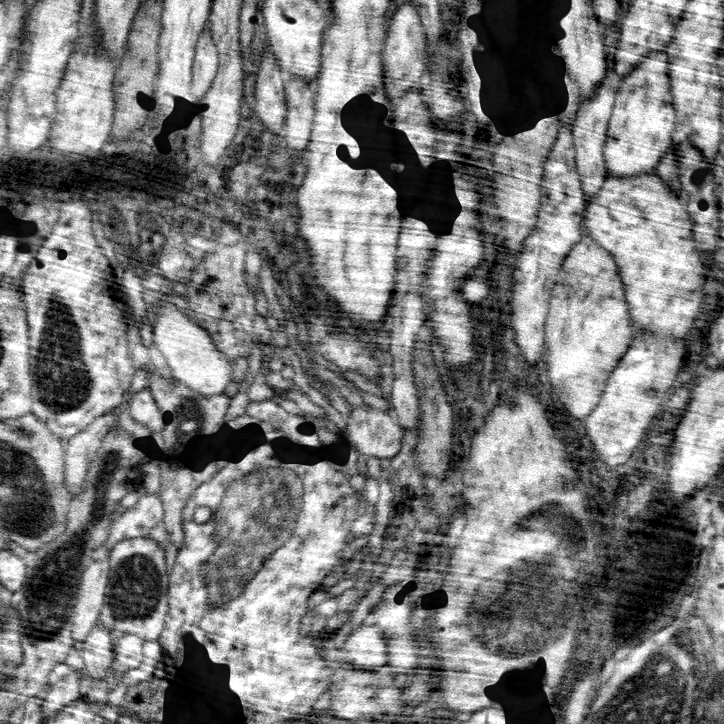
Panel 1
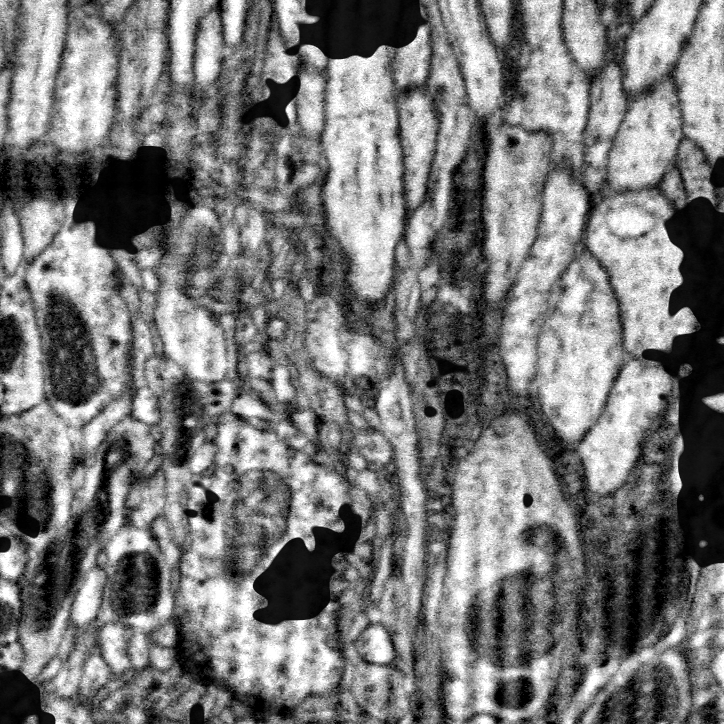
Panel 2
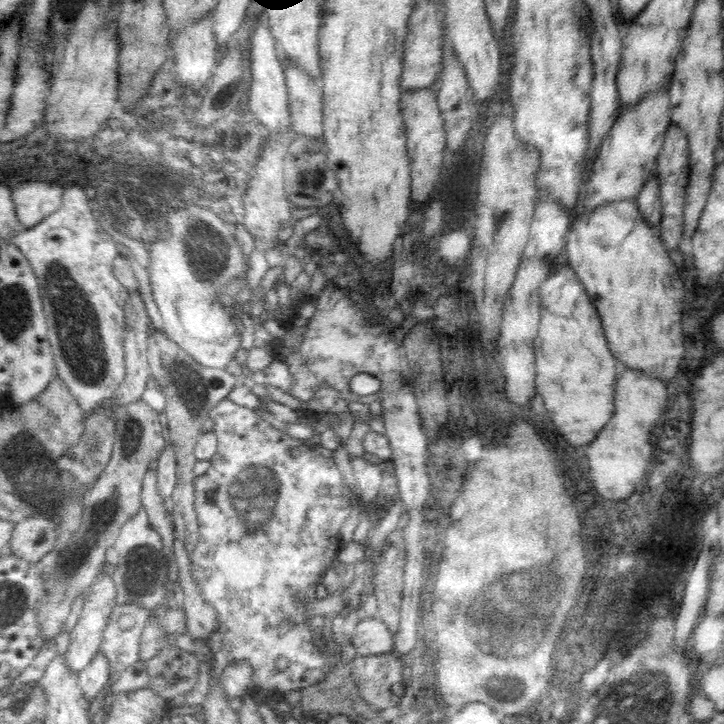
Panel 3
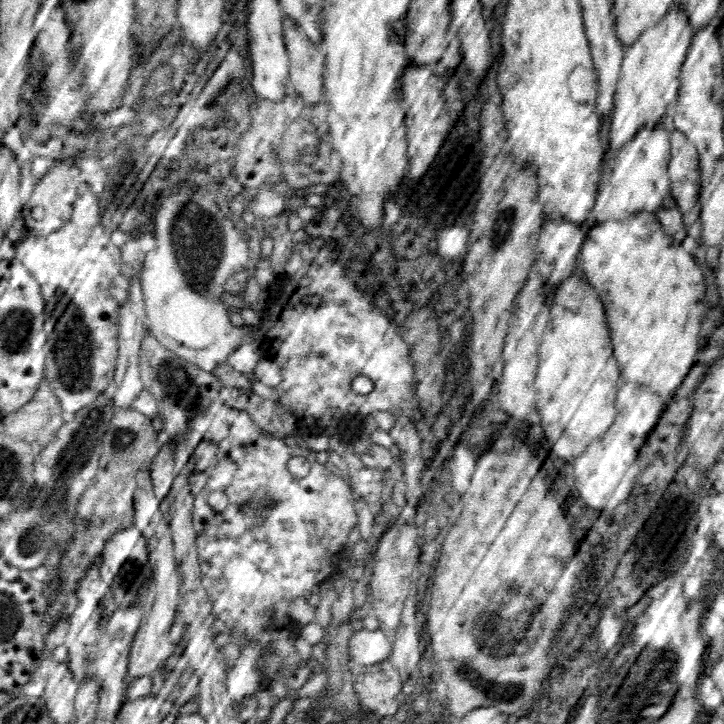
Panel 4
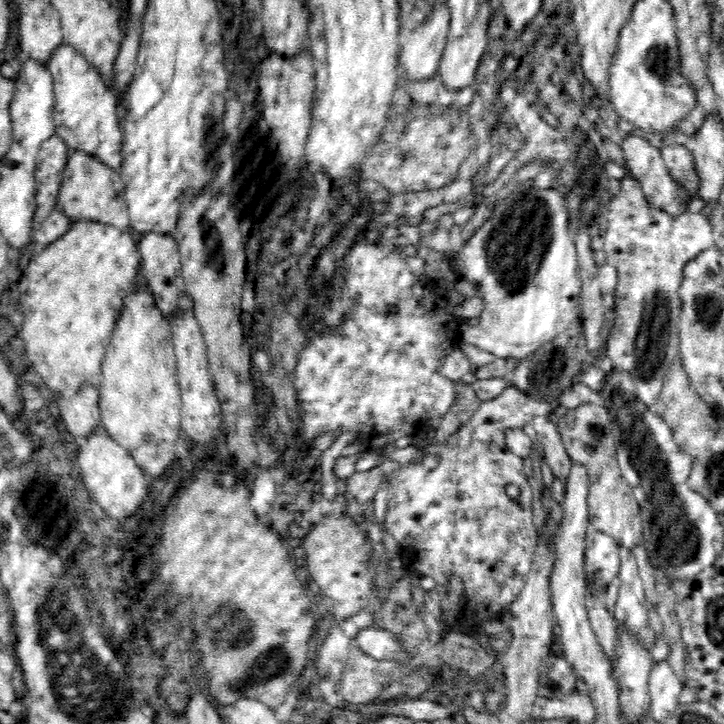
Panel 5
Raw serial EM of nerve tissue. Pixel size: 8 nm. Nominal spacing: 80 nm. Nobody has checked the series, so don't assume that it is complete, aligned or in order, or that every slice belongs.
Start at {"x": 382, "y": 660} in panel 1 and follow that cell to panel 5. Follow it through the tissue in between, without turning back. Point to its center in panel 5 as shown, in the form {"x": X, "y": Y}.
{"x": 381, "y": 645}

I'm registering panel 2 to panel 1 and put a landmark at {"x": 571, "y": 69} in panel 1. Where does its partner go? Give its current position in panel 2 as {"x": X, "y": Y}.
{"x": 577, "y": 76}

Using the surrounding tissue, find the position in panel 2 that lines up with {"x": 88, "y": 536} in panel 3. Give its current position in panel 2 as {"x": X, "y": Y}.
{"x": 74, "y": 545}

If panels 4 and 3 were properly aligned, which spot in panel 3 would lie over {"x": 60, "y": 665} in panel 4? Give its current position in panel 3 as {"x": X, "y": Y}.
{"x": 65, "y": 650}

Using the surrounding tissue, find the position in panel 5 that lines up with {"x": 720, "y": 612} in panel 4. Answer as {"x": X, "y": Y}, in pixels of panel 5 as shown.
{"x": 4, "y": 614}

